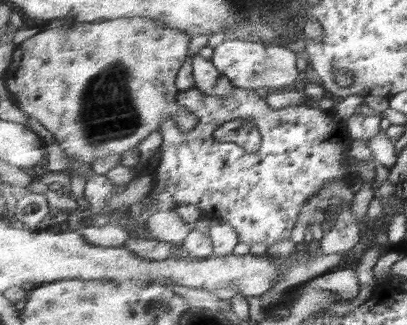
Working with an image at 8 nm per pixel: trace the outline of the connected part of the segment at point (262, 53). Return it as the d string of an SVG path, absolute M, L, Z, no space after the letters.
M229 39L216 49L213 63L230 78L229 80L237 88L255 91L258 88L265 88L279 92L295 89L295 85L299 82L301 72L297 68L297 59L297 52L285 46L265 46L255 42L243 42L241 39Z

